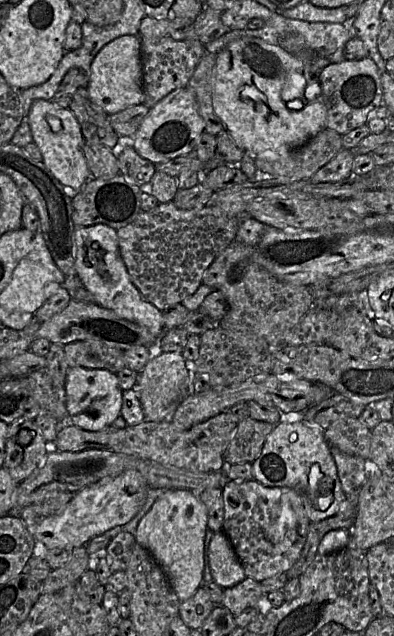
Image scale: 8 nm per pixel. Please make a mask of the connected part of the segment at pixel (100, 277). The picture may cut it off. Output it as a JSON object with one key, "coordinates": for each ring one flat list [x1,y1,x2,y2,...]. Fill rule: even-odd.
{"coordinates":[[105,224,76,227,74,246,76,275,94,296,95,303,147,328,159,339,165,332,162,311,148,302,132,283,119,250,117,230]]}

